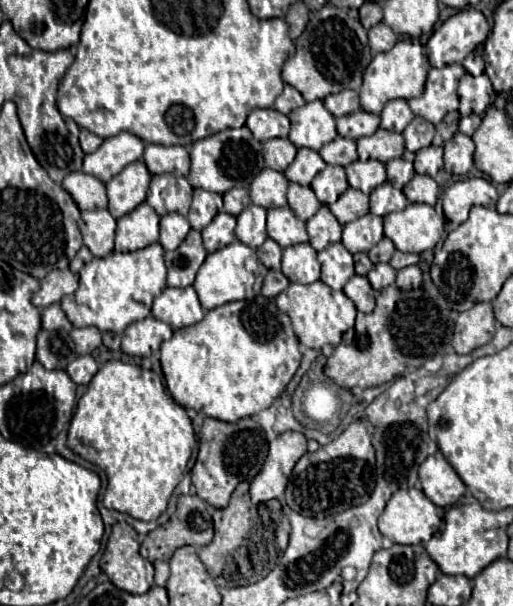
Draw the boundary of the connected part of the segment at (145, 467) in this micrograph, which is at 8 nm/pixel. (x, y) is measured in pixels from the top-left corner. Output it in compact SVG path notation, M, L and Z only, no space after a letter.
M109 360L91 380L87 392L77 402L77 412L71 418L67 446L81 458L97 464L107 474L107 490L103 506L117 512L127 512L139 520L157 520L169 502L171 492L181 482L191 452L197 448L191 420L165 390L161 378L153 370L121 360Z

